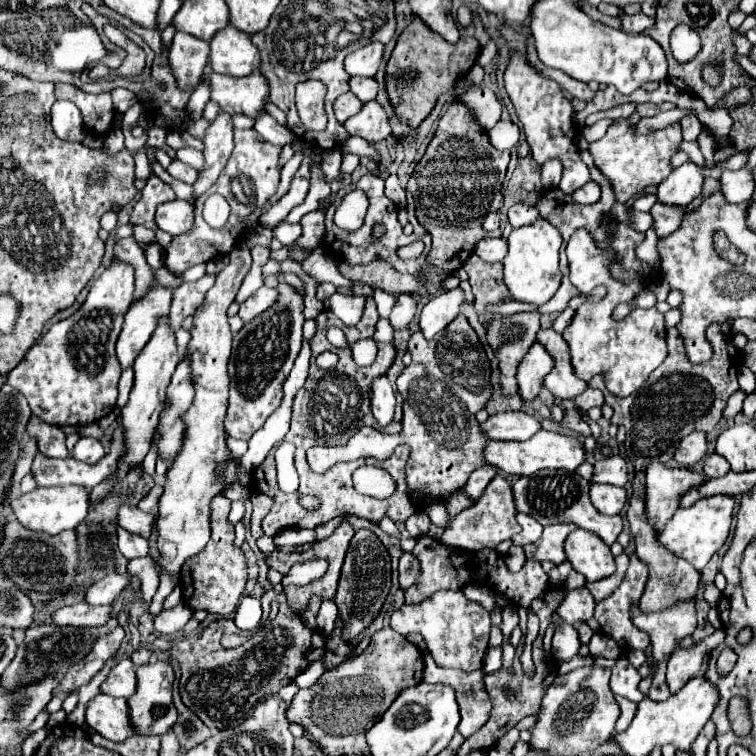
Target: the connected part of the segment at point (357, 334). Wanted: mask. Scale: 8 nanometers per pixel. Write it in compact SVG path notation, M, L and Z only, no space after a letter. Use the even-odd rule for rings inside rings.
M369 299L369 309L367 309L367 315L355 325L355 327L347 327L347 325L343 325L341 321L337 321L335 325L339 325L343 331L345 331L345 335L349 337L349 341L357 341L357 339L363 339L363 337L373 337L375 335L375 323L377 323L377 319L379 319L379 315L377 315L377 309L375 309L375 305L373 305L373 301Z

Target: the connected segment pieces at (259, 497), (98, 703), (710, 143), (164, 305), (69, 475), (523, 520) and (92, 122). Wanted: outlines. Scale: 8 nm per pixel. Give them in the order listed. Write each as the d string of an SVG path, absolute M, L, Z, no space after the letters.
M253 493L251 495L251 503L253 503L253 515L251 515L251 535L257 539L257 537L261 537L263 535L263 531L261 531L261 521L263 521L263 517L269 513L269 509L271 509L271 499L267 497L267 495L263 495L263 493Z
M99 693L85 707L85 721L91 729L109 741L125 741L133 737L133 727L129 727L129 707L125 699Z
M703 125L703 131L701 131L701 135L697 137L697 145L699 145L699 149L701 149L701 153L705 155L705 159L707 159L707 169L711 169L711 167L715 167L715 161L713 161L713 151L715 151L715 137L713 135L709 135L709 129L707 129L707 125Z
M153 285L149 293L131 305L131 309L125 315L123 331L117 341L117 361L121 369L133 367L133 361L149 341L149 335L153 335L153 327L157 325L157 315L169 315L171 305L171 293L173 289Z
M119 425L111 439L109 453L95 465L85 465L75 459L49 459L41 451L35 453L31 471L39 487L53 485L81 485L93 489L117 473L117 465L125 455L125 427Z
M517 513L517 523L523 527L523 531L519 535L513 535L511 541L513 545L527 545L527 543L533 543L541 537L541 531L543 531L543 525L537 523L533 517L529 515L523 515L523 513Z
M55 83L55 95L57 95L57 99L73 101L81 109L85 129L89 133L103 135L111 129L115 109L113 109L109 93L91 95L91 93L85 93L73 85L67 85L67 83Z

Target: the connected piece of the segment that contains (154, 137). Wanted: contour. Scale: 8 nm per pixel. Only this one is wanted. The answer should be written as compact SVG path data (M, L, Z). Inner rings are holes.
M151 125L151 127L149 127L147 147L161 147L163 151L167 151L167 155L169 155L171 159L175 159L175 151L173 151L171 147L167 147L165 135L167 135L167 129L163 129L163 127L159 127L159 125Z

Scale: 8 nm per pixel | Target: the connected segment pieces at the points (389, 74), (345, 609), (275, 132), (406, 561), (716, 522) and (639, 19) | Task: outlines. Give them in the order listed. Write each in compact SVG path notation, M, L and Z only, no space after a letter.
M419 19L405 27L397 37L397 45L385 67L385 87L401 123L407 123L411 129L417 129L427 115L433 111L439 95L451 93L455 83L469 73L479 57L479 43L475 37L461 37L457 43L447 43L441 35L429 31L421 25Z
M369 529L355 531L355 537L351 539L347 549L339 589L335 595L335 603L341 611L341 617L345 619L343 627L345 639L355 639L379 615L381 605L389 595L389 587L391 587L391 561L385 545Z
M259 113L259 115L255 117L253 129L255 129L263 139L267 139L267 141L273 143L273 145L285 147L285 145L291 145L291 143L293 143L293 133L291 133L287 127L279 125L269 113Z
M403 553L401 561L399 561L399 589L405 591L407 587L411 587L417 579L417 573L419 573L419 567L417 567L417 561L413 559L413 555Z
M713 495L713 497L699 499L693 507L677 509L675 515L663 527L663 531L657 533L657 541L667 551L671 551L677 557L683 557L697 571L701 571L709 563L713 553L717 553L727 541L731 519L733 519L733 507L735 507L735 501L729 495Z
M637 13L637 15L619 15L621 19L621 29L625 31L635 31L635 33L643 33L647 27L653 25L653 17L647 17L645 13Z

